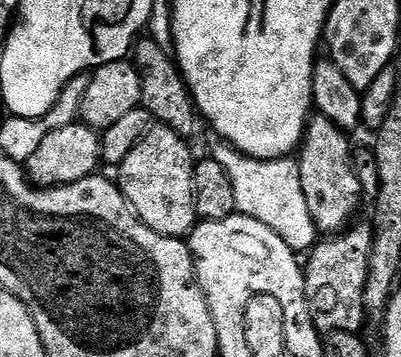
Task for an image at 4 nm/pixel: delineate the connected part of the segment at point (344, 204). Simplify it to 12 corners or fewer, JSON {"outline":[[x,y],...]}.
{"outline":[[309,118],[302,193],[324,237],[357,218],[362,181],[351,138]]}

